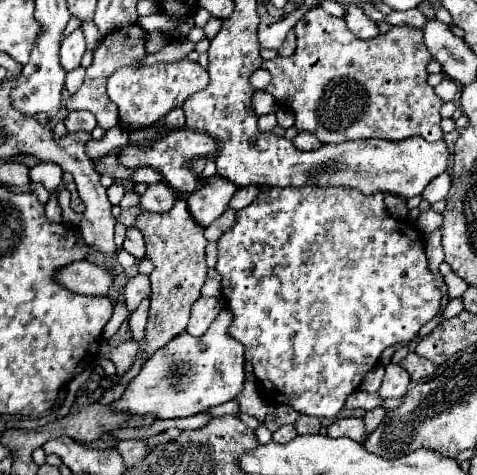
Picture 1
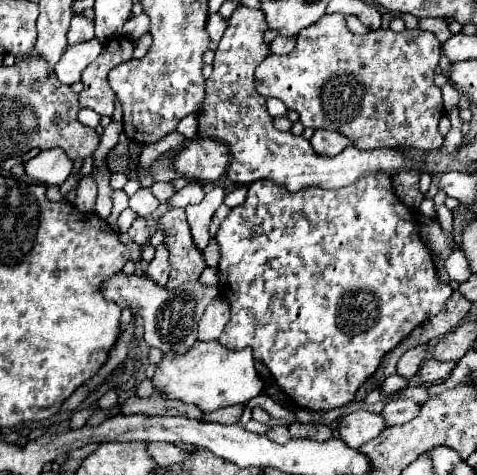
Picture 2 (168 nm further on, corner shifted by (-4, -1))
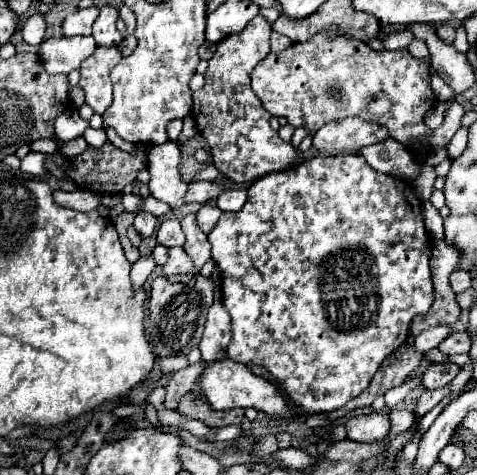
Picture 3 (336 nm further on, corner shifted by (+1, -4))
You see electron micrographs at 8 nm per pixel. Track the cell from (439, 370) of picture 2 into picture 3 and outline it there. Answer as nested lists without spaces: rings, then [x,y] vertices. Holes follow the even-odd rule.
[[[445,362],[445,364],[431,364],[425,374],[423,374],[423,386],[425,388],[441,388],[441,386],[447,386],[457,374],[459,374],[459,366],[457,364],[451,364],[451,362]]]

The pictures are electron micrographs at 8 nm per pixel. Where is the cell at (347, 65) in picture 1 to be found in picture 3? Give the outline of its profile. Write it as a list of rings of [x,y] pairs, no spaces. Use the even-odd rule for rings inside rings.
[[[335,26],[309,42],[291,44],[289,50],[269,54],[255,66],[251,88],[267,112],[283,116],[291,126],[303,126],[311,134],[323,124],[347,116],[361,116],[387,126],[391,138],[403,144],[431,132],[423,124],[425,114],[435,104],[429,64],[413,58],[409,50],[375,52],[365,42],[337,36]]]

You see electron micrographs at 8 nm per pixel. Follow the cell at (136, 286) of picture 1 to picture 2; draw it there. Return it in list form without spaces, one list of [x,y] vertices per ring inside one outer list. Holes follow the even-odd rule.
[[[164,245],[156,247],[156,257],[150,261],[150,265],[146,267],[146,277],[154,283],[158,283],[158,287],[164,287],[168,281],[168,273],[170,273],[170,263],[168,263],[168,251]]]

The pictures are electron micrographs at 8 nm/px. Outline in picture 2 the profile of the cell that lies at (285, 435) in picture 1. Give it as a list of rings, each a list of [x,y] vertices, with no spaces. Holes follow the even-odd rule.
[[[276,425],[276,427],[270,427],[268,433],[266,433],[274,443],[288,443],[290,441],[290,433],[288,433],[288,427],[282,427],[282,425]]]

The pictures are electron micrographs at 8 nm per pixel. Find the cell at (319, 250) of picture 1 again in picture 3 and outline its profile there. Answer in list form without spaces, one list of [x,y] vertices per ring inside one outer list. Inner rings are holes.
[[[317,154],[293,166],[289,174],[267,174],[265,178],[257,178],[257,182],[247,188],[247,202],[243,210],[223,212],[217,226],[209,234],[209,242],[213,246],[213,260],[223,274],[223,306],[231,314],[233,324],[233,338],[227,348],[229,358],[239,364],[255,364],[269,370],[303,412],[331,412],[357,398],[369,386],[381,362],[407,340],[411,318],[425,314],[433,304],[433,284],[429,270],[431,238],[423,224],[421,200],[409,182],[373,170],[361,154]]]

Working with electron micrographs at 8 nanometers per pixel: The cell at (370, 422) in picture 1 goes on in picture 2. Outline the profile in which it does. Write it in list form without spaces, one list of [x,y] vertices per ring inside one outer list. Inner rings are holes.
[[[392,401],[384,407],[384,411],[380,413],[384,423],[390,427],[390,425],[402,425],[410,419],[416,417],[420,409],[420,403],[414,403],[414,401]]]

